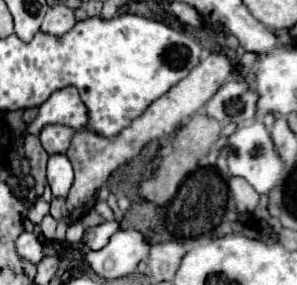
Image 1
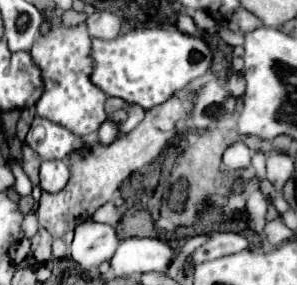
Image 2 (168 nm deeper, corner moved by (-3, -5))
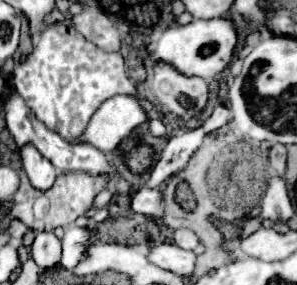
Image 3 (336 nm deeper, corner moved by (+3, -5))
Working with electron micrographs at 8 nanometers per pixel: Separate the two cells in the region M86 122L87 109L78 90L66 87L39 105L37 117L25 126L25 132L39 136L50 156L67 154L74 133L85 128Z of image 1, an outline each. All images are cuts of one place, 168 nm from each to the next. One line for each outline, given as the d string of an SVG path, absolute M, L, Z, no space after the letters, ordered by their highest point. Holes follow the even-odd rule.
M66 87L55 91L49 99L39 105L37 117L25 126L25 132L40 136L46 125L67 125L74 132L85 128L87 122L87 109L78 90Z
M46 125L40 133L39 140L50 156L67 154L74 133L73 129L67 125Z

